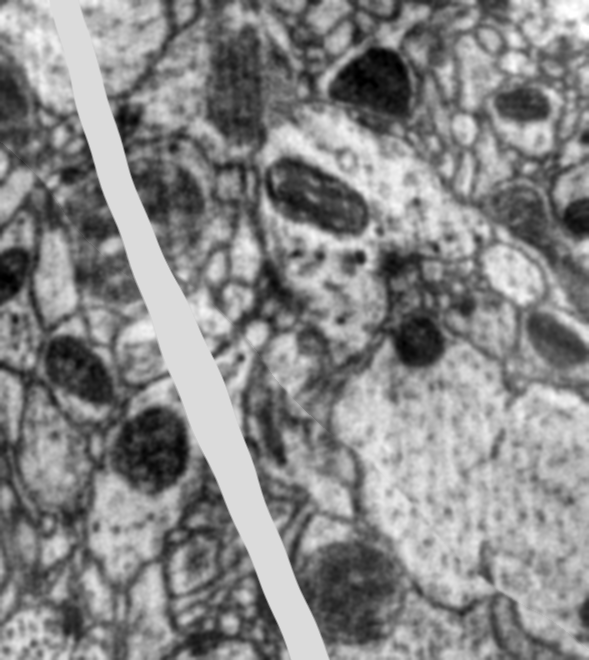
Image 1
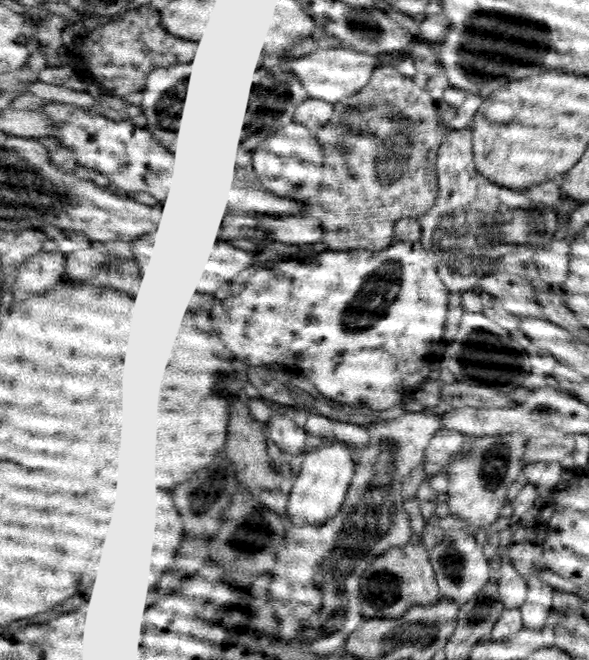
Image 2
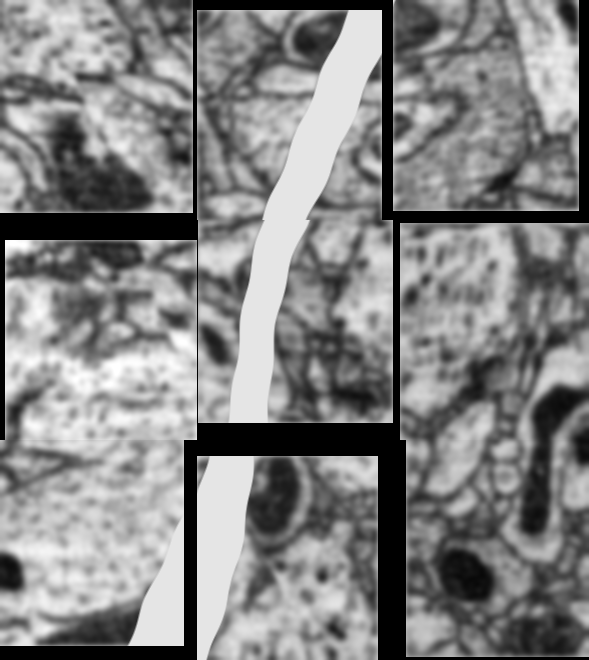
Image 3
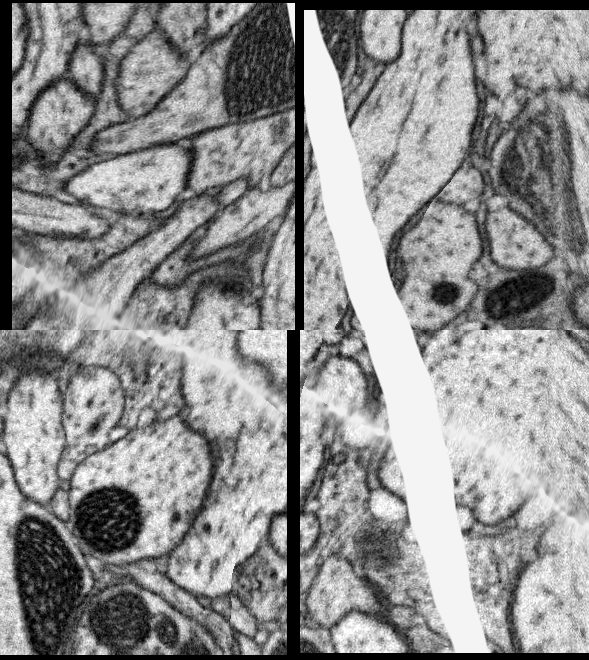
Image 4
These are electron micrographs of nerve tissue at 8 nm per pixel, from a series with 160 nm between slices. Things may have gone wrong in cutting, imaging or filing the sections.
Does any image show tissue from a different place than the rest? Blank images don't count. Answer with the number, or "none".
4

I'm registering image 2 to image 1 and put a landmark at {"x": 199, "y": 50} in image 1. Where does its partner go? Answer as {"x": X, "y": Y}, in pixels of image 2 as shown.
{"x": 492, "y": 193}

